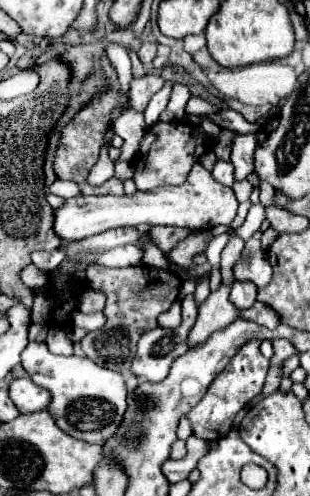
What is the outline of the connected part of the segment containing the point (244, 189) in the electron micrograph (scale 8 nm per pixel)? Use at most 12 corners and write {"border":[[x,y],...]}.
{"border":[[237,181],[233,191],[239,203],[249,201],[253,187],[249,181]]}

